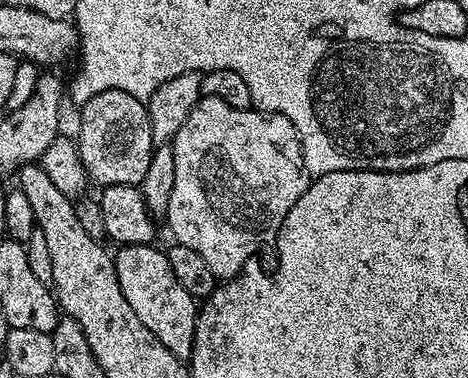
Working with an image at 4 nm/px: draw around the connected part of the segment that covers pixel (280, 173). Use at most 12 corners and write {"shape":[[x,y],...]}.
{"shape":[[202,96],[164,218],[219,282],[312,180],[279,113]]}

